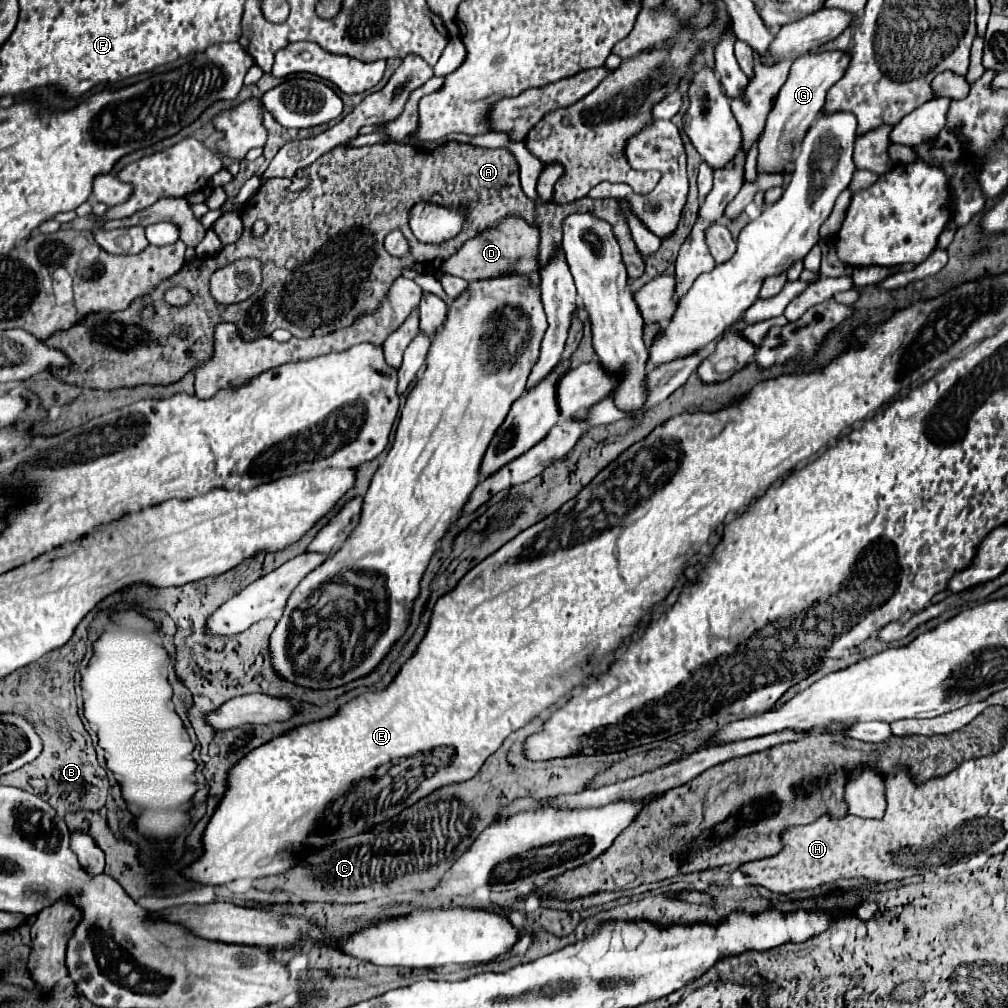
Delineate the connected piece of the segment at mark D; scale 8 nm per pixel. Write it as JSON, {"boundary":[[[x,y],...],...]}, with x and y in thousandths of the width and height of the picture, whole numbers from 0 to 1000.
{"boundary":[[[502,213],[502,217],[498,217],[494,223],[462,239],[458,247],[438,263],[438,269],[454,273],[462,279],[484,277],[498,271],[530,271],[530,265],[534,265],[534,233],[536,229],[532,223],[524,223],[518,215]]]}

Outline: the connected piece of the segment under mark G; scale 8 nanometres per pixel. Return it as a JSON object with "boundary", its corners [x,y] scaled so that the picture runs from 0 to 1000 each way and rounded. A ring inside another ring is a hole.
{"boundary":[[[837,51],[800,53],[792,59],[788,59],[782,80],[776,84],[776,88],[768,100],[768,106],[762,114],[760,128],[754,136],[752,170],[774,172],[780,166],[780,162],[788,160],[788,146],[796,140],[804,122],[810,120],[812,110],[815,110],[815,106],[819,102],[821,88],[837,74],[841,63],[843,63],[843,55],[839,55]]]}

